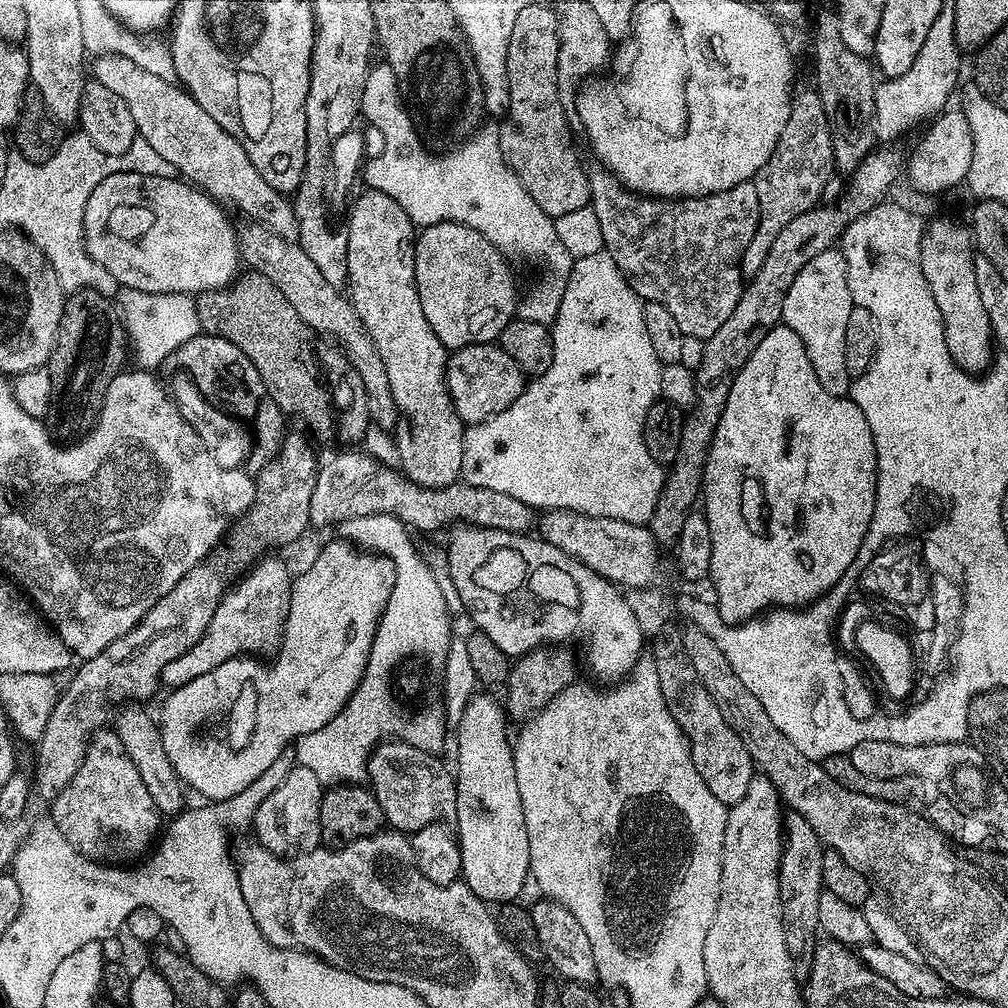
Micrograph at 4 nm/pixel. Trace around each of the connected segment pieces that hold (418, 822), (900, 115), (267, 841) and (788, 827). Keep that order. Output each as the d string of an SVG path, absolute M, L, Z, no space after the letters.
M388 738L376 745L368 755L367 783L378 798L378 806L382 806L385 821L395 831L411 834L422 830L422 826L452 822L456 818L456 782L453 773L440 761L439 755L430 753L424 748L416 748L405 744L403 739Z
M946 6L940 11L938 18L934 18L930 34L926 34L926 42L922 42L922 50L918 50L910 70L906 70L906 74L901 76L893 76L877 83L874 98L876 107L874 128L877 133L904 132L907 128L914 127L916 120L927 121L933 113L945 107L944 80L952 76L952 52L954 53L955 48L954 10Z
M299 766L290 770L290 774L286 774L286 778L282 778L282 786L278 786L278 790L274 790L274 794L270 794L258 806L258 810L254 814L254 818L250 822L251 827L256 827L255 839L266 850L276 852L284 850L280 848L296 848L292 850L311 850L321 843L320 839L320 807L322 806L322 798L324 797L326 788L320 783L319 778L312 771L306 770Z
M788 810L783 813L783 818L784 849L778 874L782 934L786 937L786 954L790 954L792 973L797 980L804 982L812 969L818 937L821 935L818 898L825 891L822 882L822 858L826 849L820 843L818 834L814 834L814 826L810 826L810 822L802 818L802 814Z

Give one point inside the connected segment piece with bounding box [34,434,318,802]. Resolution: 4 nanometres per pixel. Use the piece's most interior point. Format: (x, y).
(131, 666)

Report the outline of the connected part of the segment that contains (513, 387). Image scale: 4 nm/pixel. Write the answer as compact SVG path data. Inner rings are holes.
M499 343L455 349L448 358L448 393L458 418L466 426L481 424L506 410L524 392L526 377Z

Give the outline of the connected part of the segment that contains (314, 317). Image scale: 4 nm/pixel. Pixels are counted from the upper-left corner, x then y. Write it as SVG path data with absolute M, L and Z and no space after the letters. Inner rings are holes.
M248 222L245 225L245 228L241 227L238 232L243 263L251 271L270 278L270 282L274 282L274 286L278 286L278 290L282 290L282 294L286 294L286 302L290 302L290 306L294 306L294 310L298 310L298 318L302 318L302 322L306 322L306 326L312 329L313 333L320 335L321 332L324 335L321 337L327 338L343 348L346 358L350 358L354 370L358 370L358 378L362 378L362 386L366 386L369 421L381 430L389 430L388 428L394 427L396 420L398 424L394 393L390 390L390 377L386 375L386 365L382 363L382 354L378 354L378 346L374 346L374 338L370 338L366 326L362 326L362 318L358 318L351 299L341 289L330 286L330 282L326 282L326 278L322 278L318 266L314 266L314 262L310 262L310 258L306 258L299 243L283 240L280 236L275 236L273 232L255 222Z

